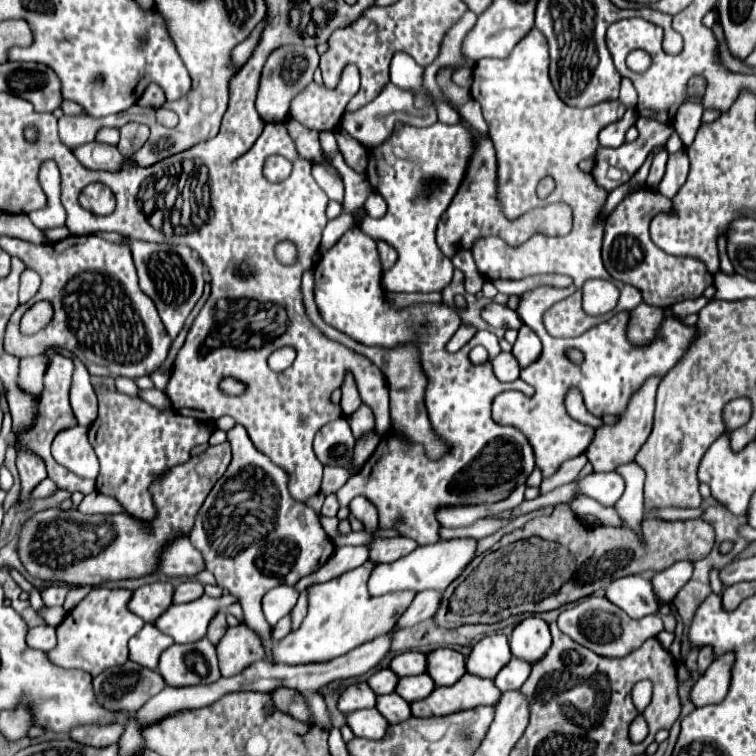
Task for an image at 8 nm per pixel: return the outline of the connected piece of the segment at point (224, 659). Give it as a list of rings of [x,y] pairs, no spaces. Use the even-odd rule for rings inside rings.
[[[247,624],[229,628],[217,644],[219,668],[223,676],[235,676],[257,660],[265,658],[263,640]]]

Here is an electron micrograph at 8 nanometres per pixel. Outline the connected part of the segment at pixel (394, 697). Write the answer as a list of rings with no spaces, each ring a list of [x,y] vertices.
[[[385,694],[385,696],[377,696],[377,710],[387,718],[389,724],[399,724],[399,722],[407,722],[407,718],[411,718],[411,704],[405,702],[399,694]]]

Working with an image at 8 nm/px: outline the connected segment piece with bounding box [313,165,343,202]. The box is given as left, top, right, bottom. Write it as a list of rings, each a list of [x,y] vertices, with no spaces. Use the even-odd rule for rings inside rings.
[[[314,165],[313,176],[319,187],[331,200],[337,200],[337,202],[343,202],[343,184],[341,180],[333,178],[331,174],[327,174],[327,171],[322,166]]]

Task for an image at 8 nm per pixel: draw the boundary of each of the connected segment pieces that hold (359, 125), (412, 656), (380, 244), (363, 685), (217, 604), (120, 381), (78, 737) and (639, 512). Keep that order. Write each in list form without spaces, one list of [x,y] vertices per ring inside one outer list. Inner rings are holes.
[[[387,84],[381,90],[381,94],[371,104],[363,106],[357,112],[349,112],[349,114],[343,116],[343,128],[353,138],[357,138],[359,142],[365,142],[365,146],[381,144],[391,134],[391,130],[395,130],[395,126],[401,124],[401,122],[407,122],[407,124],[413,124],[413,126],[431,126],[431,124],[437,122],[437,112],[431,106],[423,108],[423,110],[415,110],[415,106],[413,106],[413,94],[409,90],[397,88],[393,84]],[[415,114],[417,114],[417,122],[415,122]]]
[[[405,652],[399,654],[391,660],[389,668],[397,674],[397,676],[419,676],[423,672],[427,672],[427,656],[421,652]]]
[[[377,240],[377,248],[379,248],[379,256],[381,256],[381,264],[383,264],[383,272],[387,272],[395,260],[397,260],[397,252],[383,240]]]
[[[357,682],[349,686],[341,698],[339,698],[339,710],[343,714],[363,710],[363,708],[375,708],[375,692],[367,686],[367,682]]]
[[[231,594],[221,598],[209,598],[201,596],[187,604],[171,604],[169,610],[155,620],[155,626],[171,636],[177,644],[187,642],[199,642],[199,638],[207,636],[207,626],[211,624],[211,618],[219,610],[225,610],[231,600]]]
[[[117,378],[117,390],[119,392],[123,392],[123,394],[127,394],[127,396],[137,396],[139,398],[139,388],[135,386],[135,382],[131,382],[131,380],[127,380],[127,378]]]
[[[109,724],[109,726],[79,726],[71,730],[71,738],[75,742],[81,742],[85,746],[95,746],[95,748],[105,748],[111,746],[119,740],[123,734],[121,724]]]
[[[629,462],[617,468],[617,472],[625,478],[625,492],[621,496],[621,500],[613,506],[615,512],[619,514],[623,526],[635,530],[635,534],[639,536],[641,542],[643,540],[643,532],[641,532],[641,522],[643,522],[643,482],[645,482],[645,474],[641,470],[641,466],[637,466],[637,462]]]

